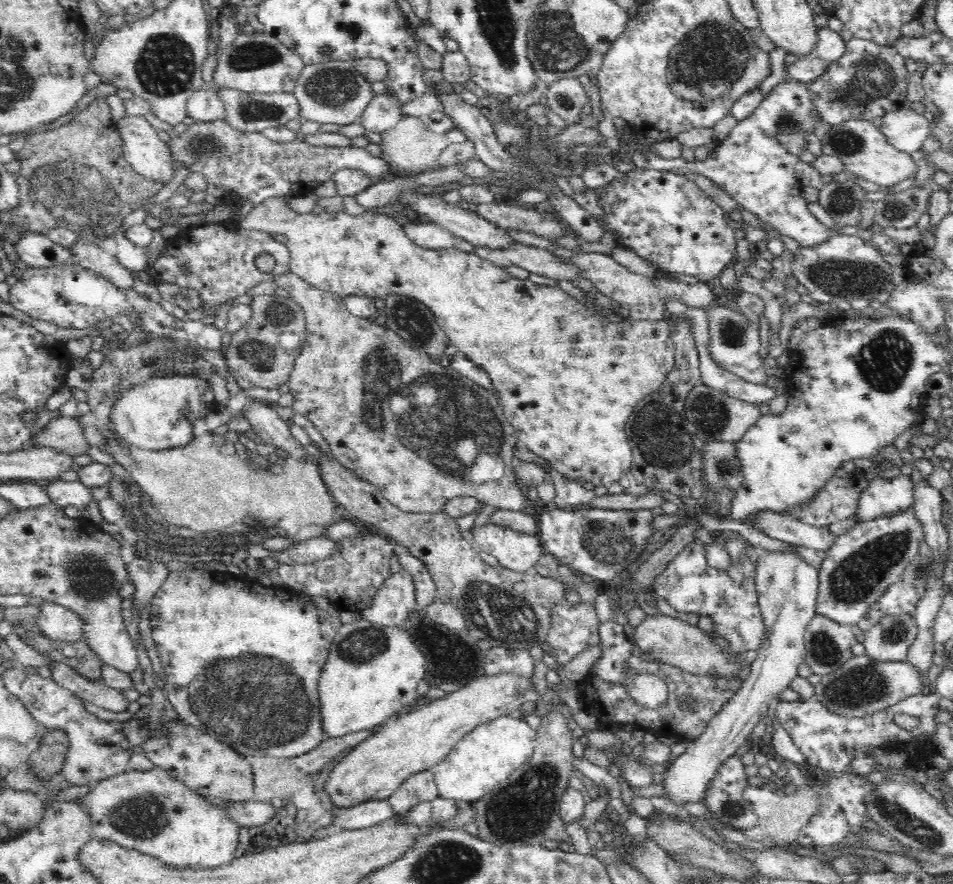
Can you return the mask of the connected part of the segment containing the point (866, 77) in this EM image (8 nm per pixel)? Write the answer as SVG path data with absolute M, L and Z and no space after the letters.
M852 37L845 42L841 57L828 63L824 74L809 83L807 89L817 115L826 124L834 126L852 119L872 122L906 106L910 76L905 58L894 47Z

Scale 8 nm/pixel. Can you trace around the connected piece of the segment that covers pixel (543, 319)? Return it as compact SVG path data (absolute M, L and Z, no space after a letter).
M288 197L270 198L262 202L250 211L240 222L240 226L248 230L265 230L273 235L287 236L288 249L290 249L291 264L289 271L306 280L310 285L319 290L330 291L340 297L367 297L370 299L380 298L385 300L388 296L404 296L415 299L420 305L427 307L433 314L434 319L449 339L455 349L462 352L474 364L488 371L492 378L494 387L500 391L500 400L504 404L503 410L508 421L518 433L518 443L528 447L530 451L548 459L554 469L560 471L566 477L581 482L591 482L596 487L608 488L614 481L618 481L624 472L629 470L632 462L632 451L625 434L629 419L635 412L637 405L648 397L651 392L658 390L664 379L675 365L674 345L670 339L671 322L664 319L658 321L635 320L627 315L624 318L614 318L611 315L603 316L600 311L592 312L580 301L560 290L557 286L538 285L529 280L520 281L510 277L502 267L493 266L483 258L478 258L473 252L460 251L452 246L440 249L427 249L418 246L403 229L388 215L366 211L362 215L351 215L345 212L320 212L320 214L296 214L287 207Z

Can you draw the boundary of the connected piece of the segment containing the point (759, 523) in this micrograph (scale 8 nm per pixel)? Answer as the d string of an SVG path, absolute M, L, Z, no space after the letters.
M765 510L751 512L748 517L753 528L757 528L762 534L794 546L803 546L827 553L828 548L832 548L831 544L835 539L828 527L812 526L790 514Z

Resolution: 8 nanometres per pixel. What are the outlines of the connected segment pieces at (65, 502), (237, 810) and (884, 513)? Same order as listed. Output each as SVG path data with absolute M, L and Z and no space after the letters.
M56 478L48 481L43 489L50 502L61 507L75 506L84 510L94 500L90 488L79 481L61 481Z
M236 801L226 807L231 818L240 826L254 828L254 826L264 826L268 824L274 816L276 809L268 802Z
M901 473L894 478L879 475L862 490L854 517L857 522L868 522L906 512L913 506L914 488L910 475Z

